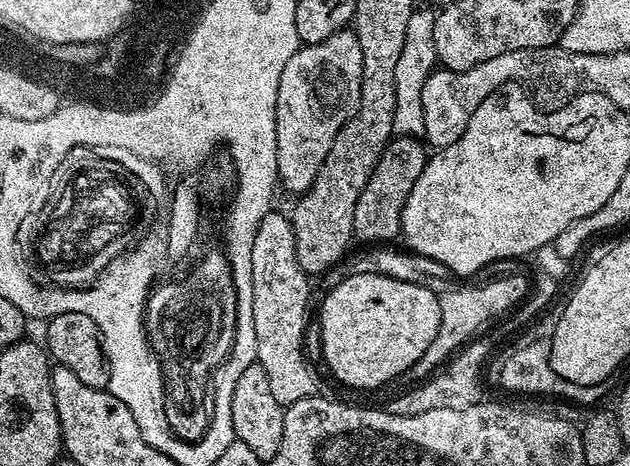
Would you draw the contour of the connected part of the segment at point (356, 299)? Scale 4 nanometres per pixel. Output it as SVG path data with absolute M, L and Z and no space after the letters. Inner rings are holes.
M354 275L348 277L338 287L323 294L324 306L320 309L320 322L318 328L321 335L321 345L324 348L323 364L328 365L328 369L344 385L349 385L352 389L376 389L379 385L384 385L387 381L392 381L395 377L403 378L407 374L411 365L419 365L422 359L422 351L434 343L434 335L438 335L440 326L440 299L434 291L430 291L426 286L416 281L403 281L402 279L390 279L386 275Z

